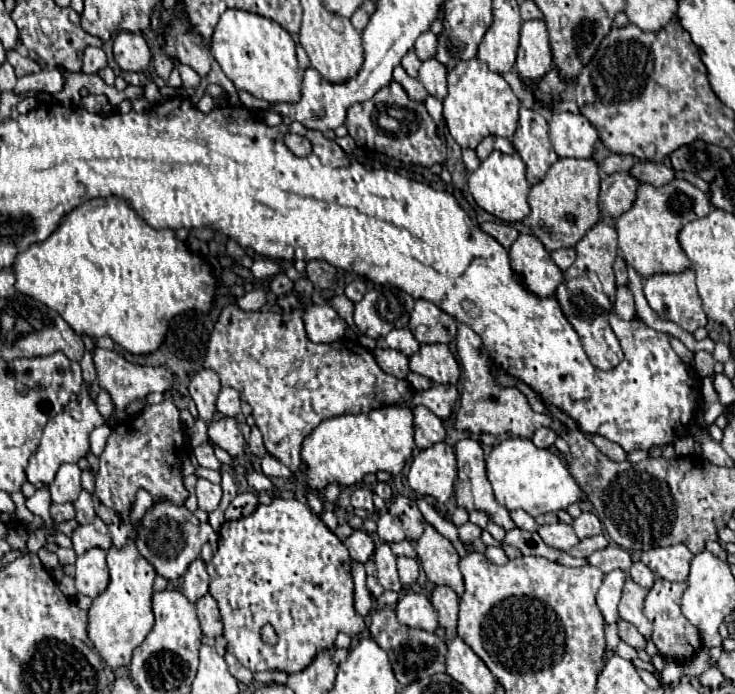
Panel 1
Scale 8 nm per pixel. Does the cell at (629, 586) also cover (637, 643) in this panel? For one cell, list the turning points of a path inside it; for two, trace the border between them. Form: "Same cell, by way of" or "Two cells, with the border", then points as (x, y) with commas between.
Two cells, with the border (619, 618), (632, 623), (647, 641)

